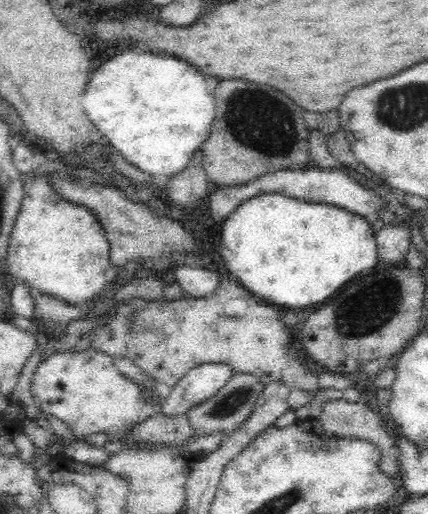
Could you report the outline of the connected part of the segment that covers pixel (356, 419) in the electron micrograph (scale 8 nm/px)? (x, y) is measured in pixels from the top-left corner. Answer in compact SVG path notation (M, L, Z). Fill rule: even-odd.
M343 398L327 401L324 403L322 412L315 419L319 420L322 429L328 435L332 435L333 437L355 437L373 443L373 445L381 450L380 470L384 471L389 477L402 481L400 479L398 445L388 432L388 428L383 423L383 419L371 407L363 404L363 401L347 401Z

